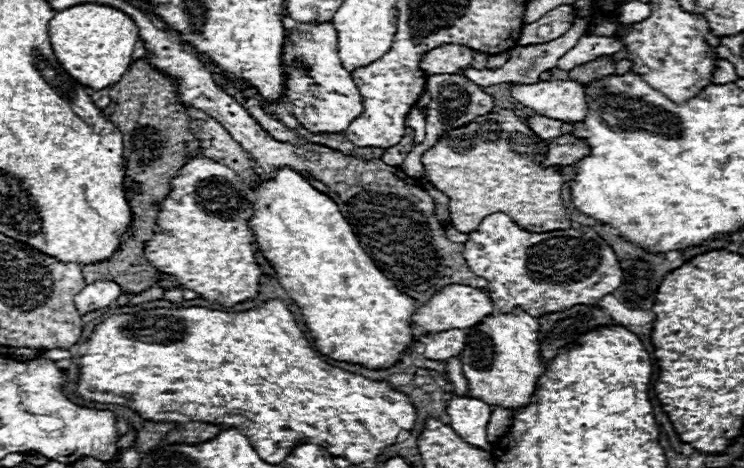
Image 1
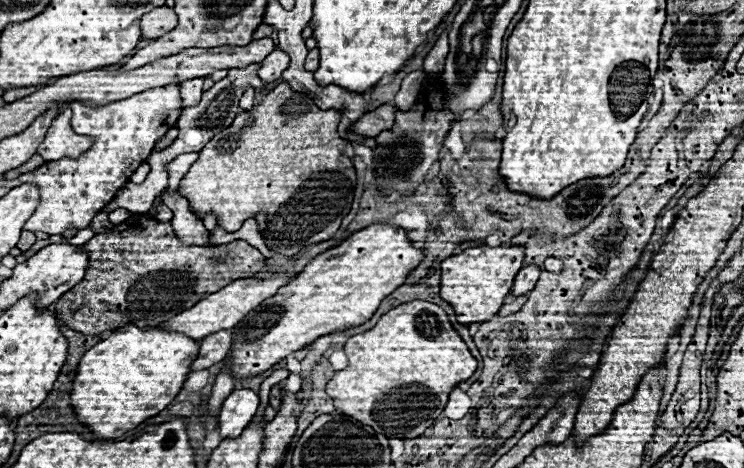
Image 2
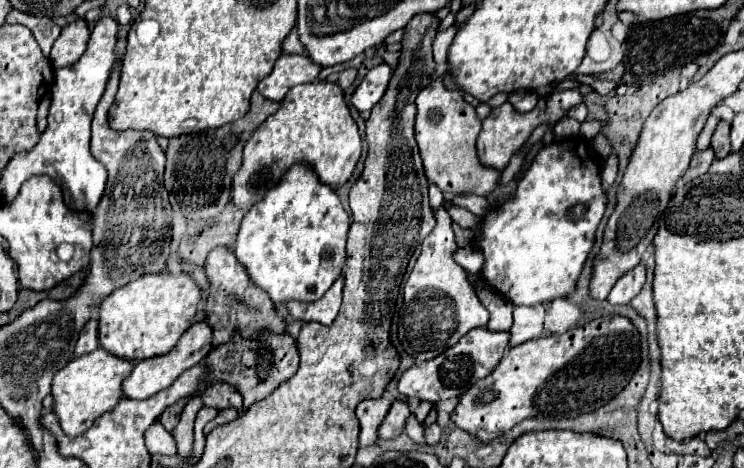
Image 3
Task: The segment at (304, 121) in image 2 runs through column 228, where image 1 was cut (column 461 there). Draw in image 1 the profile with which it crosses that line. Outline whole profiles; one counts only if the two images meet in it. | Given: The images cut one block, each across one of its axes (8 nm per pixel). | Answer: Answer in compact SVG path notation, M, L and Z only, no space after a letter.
M498 110L484 116L474 118L470 124L448 130L430 150L422 154L422 164L426 178L442 190L450 198L450 222L460 232L472 232L476 224L494 212L508 214L520 228L528 232L552 232L570 228L570 216L562 206L562 186L564 178L556 172L556 168L542 168L540 162L528 160L512 148L546 148L546 140L540 140L522 118L518 118L512 110Z

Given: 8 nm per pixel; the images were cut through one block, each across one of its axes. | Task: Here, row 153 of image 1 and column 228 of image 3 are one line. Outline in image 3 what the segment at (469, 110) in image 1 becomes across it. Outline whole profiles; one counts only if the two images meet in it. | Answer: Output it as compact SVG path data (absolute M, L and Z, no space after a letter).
M234 408L222 410L222 412L220 412L220 414L206 426L206 432L214 430L214 428L218 428L218 426L224 426L224 424L228 424L228 422L232 422L232 420L236 420L236 416L238 416L238 412L236 412Z

